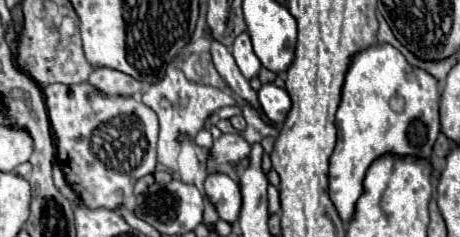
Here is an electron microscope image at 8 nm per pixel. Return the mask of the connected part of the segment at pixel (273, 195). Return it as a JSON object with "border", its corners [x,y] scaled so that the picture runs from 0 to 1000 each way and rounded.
{"border":[[[585,772],[580,797],[585,907],[607,903],[611,890],[604,793]]]}

